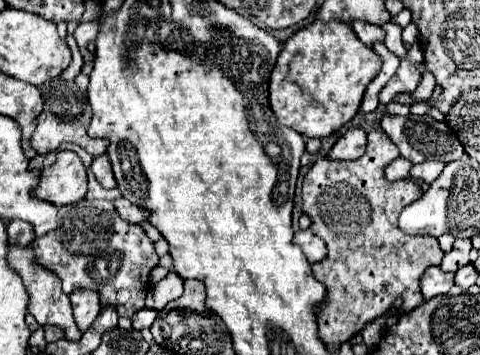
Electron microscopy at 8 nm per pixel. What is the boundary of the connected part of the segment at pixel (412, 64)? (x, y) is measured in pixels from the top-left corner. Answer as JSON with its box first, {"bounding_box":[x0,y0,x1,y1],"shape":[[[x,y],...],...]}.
{"bounding_box":[380,43,423,105],"shape":[[[414,43],[406,57],[400,59],[400,67],[394,79],[390,79],[390,83],[386,83],[386,87],[380,91],[380,103],[388,105],[398,93],[414,93],[414,89],[420,83],[420,73],[418,73],[416,62],[423,59],[420,43]]]}

